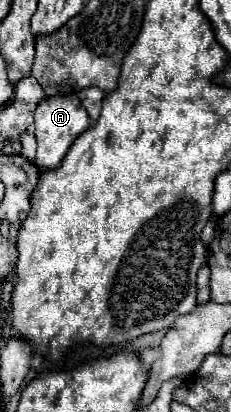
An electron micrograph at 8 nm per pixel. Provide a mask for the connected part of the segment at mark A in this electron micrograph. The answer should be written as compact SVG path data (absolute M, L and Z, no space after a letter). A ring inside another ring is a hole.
M75 94L69 96L49 96L43 98L35 108L35 138L37 138L37 158L35 164L41 168L57 168L65 154L69 152L73 140L91 126L85 108L79 104Z

